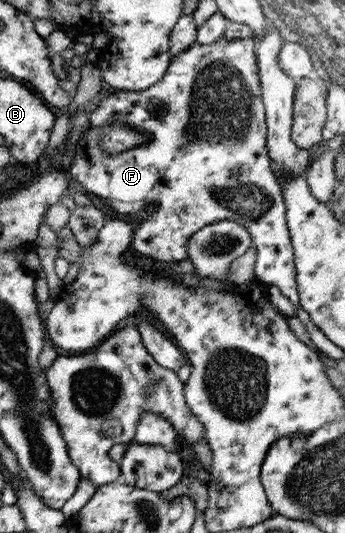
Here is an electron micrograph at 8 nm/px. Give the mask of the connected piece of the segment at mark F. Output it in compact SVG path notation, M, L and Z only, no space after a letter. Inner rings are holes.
M224 36L213 43L205 45L194 41L188 48L181 50L177 54L162 80L158 81L156 85L152 85L149 89L140 92L117 89L106 90L105 95L100 97L92 107L86 136L79 140L68 170L70 171L70 176L73 176L84 188L87 188L88 192L92 192L109 209L112 208L118 214L139 220L139 227L136 228L133 235L133 248L142 254L143 258L148 258L148 261L152 260L153 263L169 264L172 261L186 260L189 254L188 244L190 237L203 226L213 225L221 220L238 222L248 230L252 238L252 244L257 250L255 278L267 286L275 284L281 290L281 293L292 302L292 305L299 308L300 292L297 290L296 252L293 250L292 235L289 233L288 210L286 209L283 190L272 169L272 157L268 149L268 124L265 122L265 103L262 98L261 67L258 66L258 43L252 37L228 40ZM117 121L123 122L125 126L135 128L138 133L146 135L149 140L121 153L107 153L99 147L99 138L102 137L104 129L111 122Z

